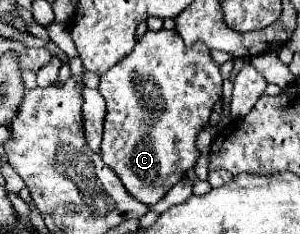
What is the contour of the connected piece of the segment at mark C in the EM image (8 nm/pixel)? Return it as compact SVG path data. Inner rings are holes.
M146 31L136 39L130 55L100 75L98 91L106 101L102 159L134 199L152 207L186 175L188 169L196 165L200 155L196 149L196 137L208 125L214 103L222 99L220 65L212 61L210 49L202 41L186 47L176 31Z

